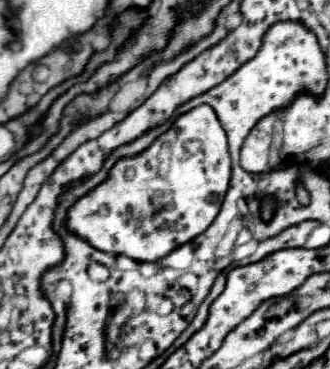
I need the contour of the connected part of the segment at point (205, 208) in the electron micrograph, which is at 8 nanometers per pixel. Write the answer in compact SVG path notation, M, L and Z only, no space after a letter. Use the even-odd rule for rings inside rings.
M197 106L185 114L181 114L173 126L163 132L155 142L145 148L141 154L135 154L131 158L121 158L113 164L107 178L97 184L93 190L89 190L85 196L75 200L75 204L67 210L65 228L67 232L79 236L87 244L91 244L97 250L109 252L109 254L123 254L137 262L159 262L163 260L171 250L179 248L181 244L187 244L201 232L209 228L209 224L215 220L215 216L221 210L221 202L225 198L227 186L231 178L231 156L227 152L227 138L225 130L217 120L217 114L213 114L211 106ZM163 144L169 144L169 176L163 180L157 180L157 168L159 168L159 152Z

